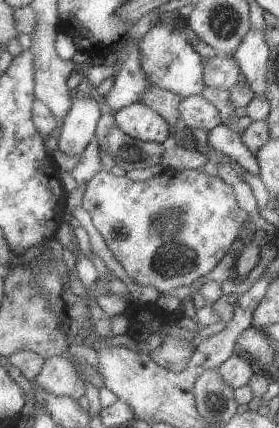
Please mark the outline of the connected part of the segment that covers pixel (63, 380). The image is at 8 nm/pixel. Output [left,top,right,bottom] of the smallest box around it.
[36,356,85,399]

